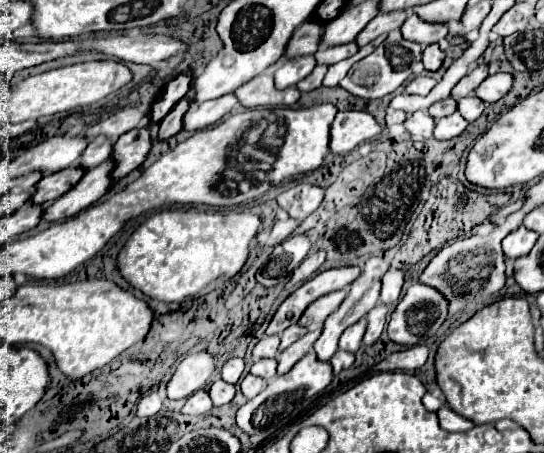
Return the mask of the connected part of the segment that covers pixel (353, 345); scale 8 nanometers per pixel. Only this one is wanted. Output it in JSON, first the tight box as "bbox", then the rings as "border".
{"bbox":[339,319,367,353],"border":[[[359,319],[355,325],[347,327],[347,331],[341,335],[339,339],[339,349],[343,351],[351,351],[355,353],[359,347],[361,347],[361,339],[365,335],[365,325],[367,325],[367,319]]]}

